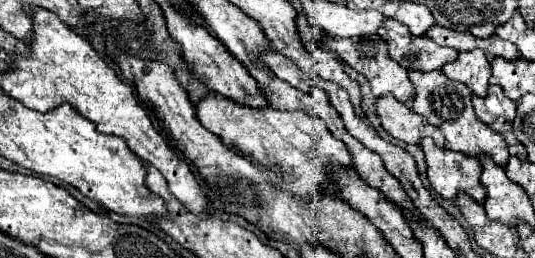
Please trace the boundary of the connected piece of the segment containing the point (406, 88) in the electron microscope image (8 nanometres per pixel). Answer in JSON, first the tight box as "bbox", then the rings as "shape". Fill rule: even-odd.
{"bbox":[321,35,413,103],"shape":[[[323,35],[321,43],[337,53],[347,65],[351,65],[357,73],[363,73],[365,79],[371,85],[371,91],[375,97],[383,93],[393,93],[399,101],[407,103],[413,97],[413,85],[407,77],[407,69],[401,67],[397,61],[389,57],[389,47],[379,35],[369,35],[369,37],[333,37],[333,35]]]}

